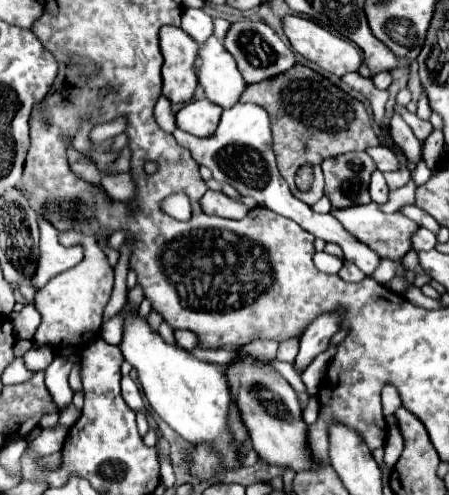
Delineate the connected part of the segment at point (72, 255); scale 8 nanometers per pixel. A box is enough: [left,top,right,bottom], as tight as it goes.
[35,214,83,286]

